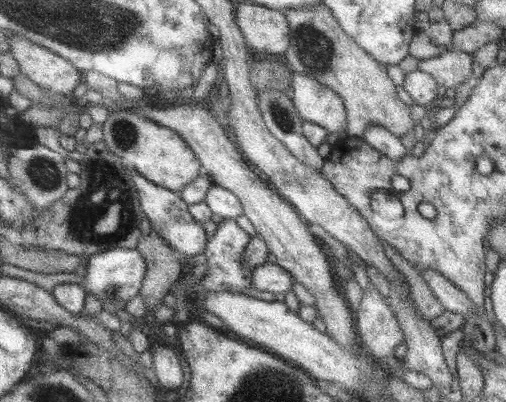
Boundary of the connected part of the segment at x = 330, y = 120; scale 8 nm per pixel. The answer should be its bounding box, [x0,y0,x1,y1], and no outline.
[291,73,348,134]

